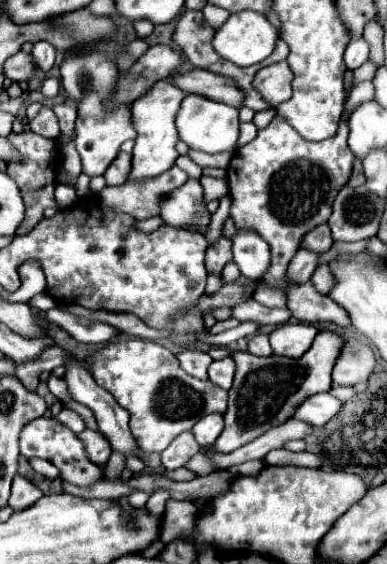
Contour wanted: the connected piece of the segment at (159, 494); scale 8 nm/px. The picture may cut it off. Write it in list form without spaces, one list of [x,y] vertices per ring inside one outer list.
[[[156,491],[150,495],[148,503],[146,503],[146,511],[150,515],[160,515],[164,511],[164,503],[168,501],[168,493],[166,491]]]

